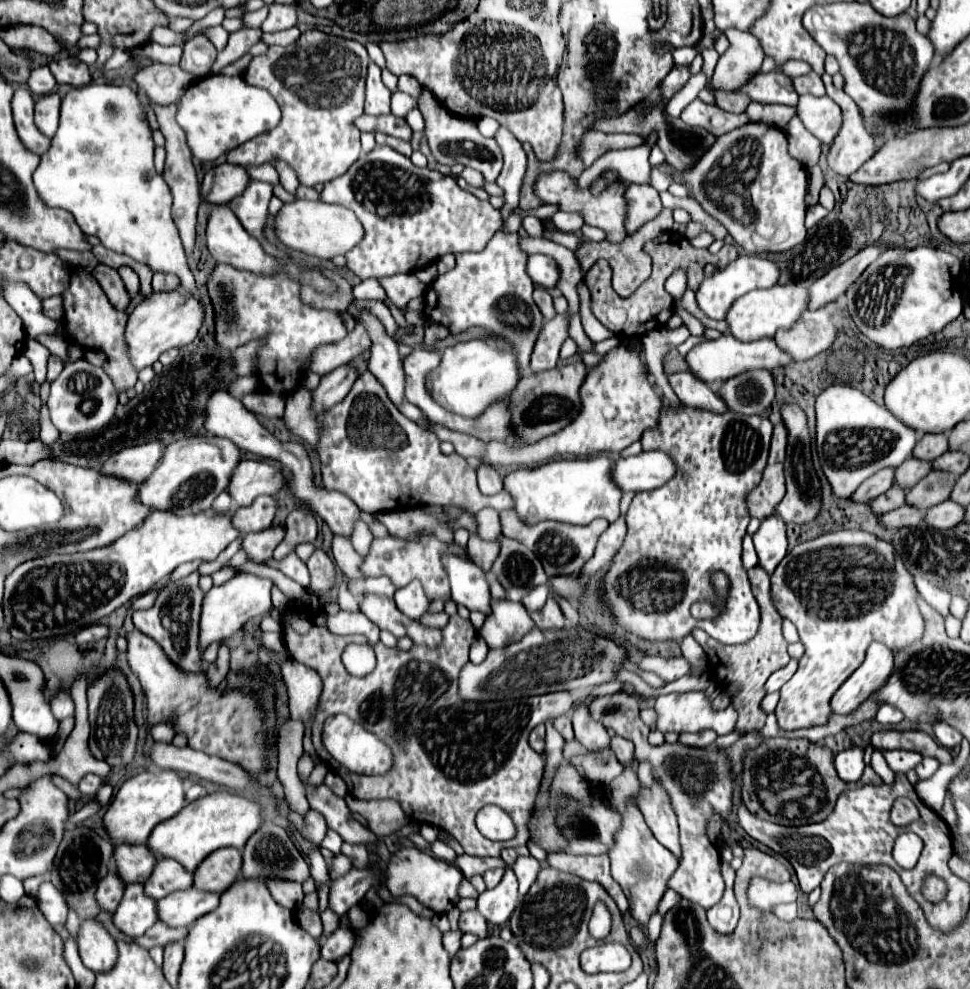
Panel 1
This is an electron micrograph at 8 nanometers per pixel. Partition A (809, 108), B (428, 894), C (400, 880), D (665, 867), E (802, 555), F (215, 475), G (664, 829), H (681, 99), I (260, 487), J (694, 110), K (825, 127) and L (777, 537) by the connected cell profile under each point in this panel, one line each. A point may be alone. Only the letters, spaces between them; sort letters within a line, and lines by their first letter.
A K
B C
D
E
F
G
H
I
J
L

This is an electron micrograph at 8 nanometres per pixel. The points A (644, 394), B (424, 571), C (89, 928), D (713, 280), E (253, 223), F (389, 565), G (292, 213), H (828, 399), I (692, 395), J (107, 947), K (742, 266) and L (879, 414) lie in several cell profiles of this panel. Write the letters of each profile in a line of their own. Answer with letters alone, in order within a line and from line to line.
A
B F
C J
D K
E
G
H L
I

